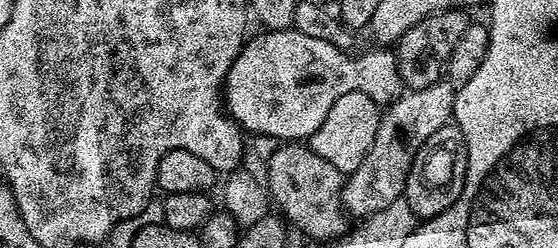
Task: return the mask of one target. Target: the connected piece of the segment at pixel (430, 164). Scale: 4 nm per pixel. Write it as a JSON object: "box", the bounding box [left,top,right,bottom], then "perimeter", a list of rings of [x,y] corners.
{"box":[407,125,473,221],"perimeter":[[[458,125],[439,133],[439,137],[427,145],[415,169],[407,198],[411,205],[415,205],[415,209],[419,209],[426,221],[436,221],[461,204],[471,185],[472,176],[473,138],[464,126]]]}

